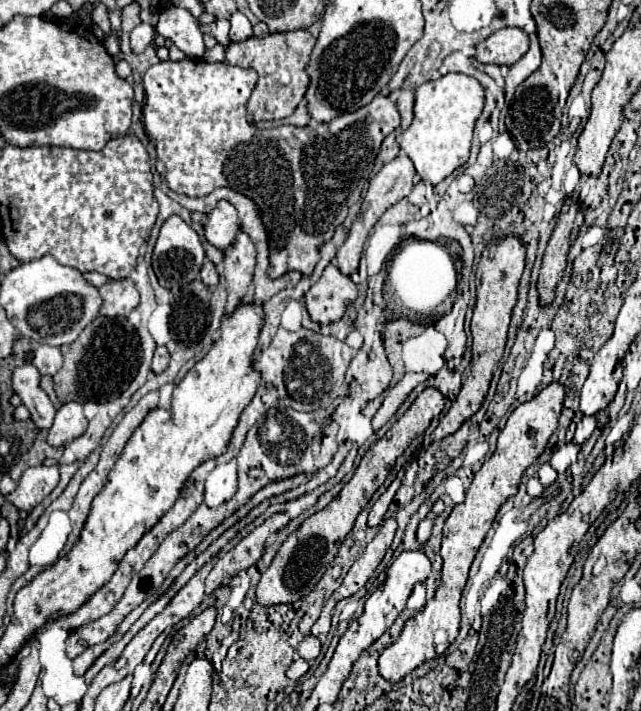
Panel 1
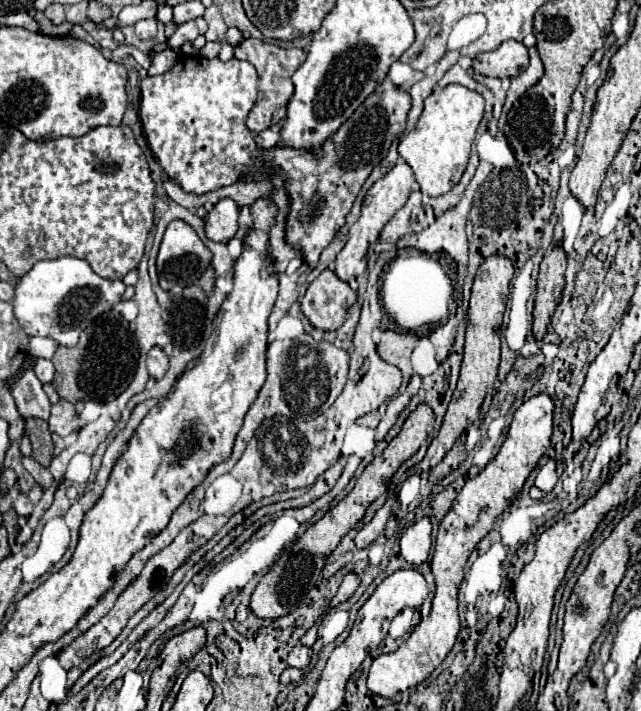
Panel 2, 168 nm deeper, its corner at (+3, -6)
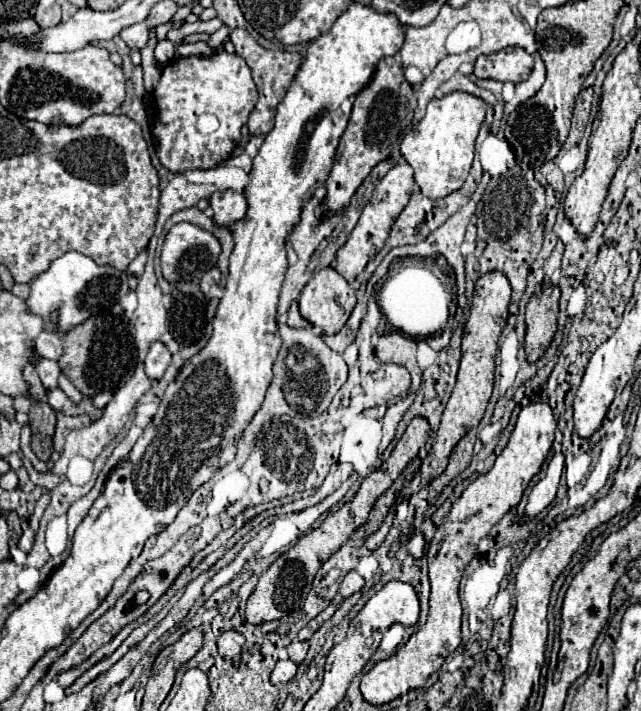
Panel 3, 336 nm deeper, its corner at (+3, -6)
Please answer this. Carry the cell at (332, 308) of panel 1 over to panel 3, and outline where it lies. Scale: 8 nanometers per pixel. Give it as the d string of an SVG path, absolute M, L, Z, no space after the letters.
M321 268L309 282L307 286L303 288L301 296L299 296L299 312L301 316L311 322L313 326L321 328L327 336L339 332L347 318L351 316L353 308L357 304L357 298L355 298L355 290L347 284L347 280L333 268Z

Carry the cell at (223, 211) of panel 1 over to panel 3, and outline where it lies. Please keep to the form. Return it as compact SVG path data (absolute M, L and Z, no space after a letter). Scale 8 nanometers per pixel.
M225 190L225 192L215 192L215 196L209 198L211 210L213 210L213 220L217 226L231 228L235 222L239 222L245 212L247 212L247 200L243 194Z

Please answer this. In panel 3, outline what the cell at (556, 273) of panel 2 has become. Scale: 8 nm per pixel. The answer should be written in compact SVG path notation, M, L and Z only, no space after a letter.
M543 284L541 290L527 304L527 334L525 334L525 352L529 362L537 362L553 334L557 330L557 314L559 314L559 298L561 290L553 284Z

